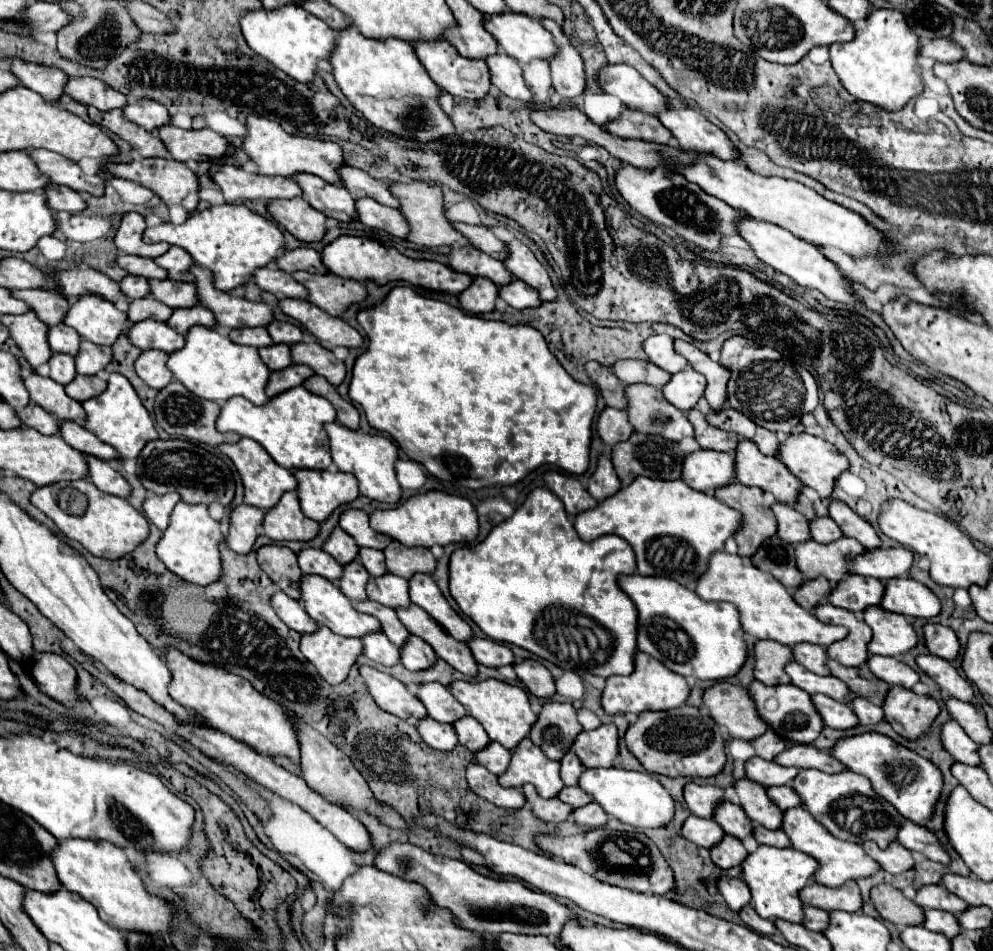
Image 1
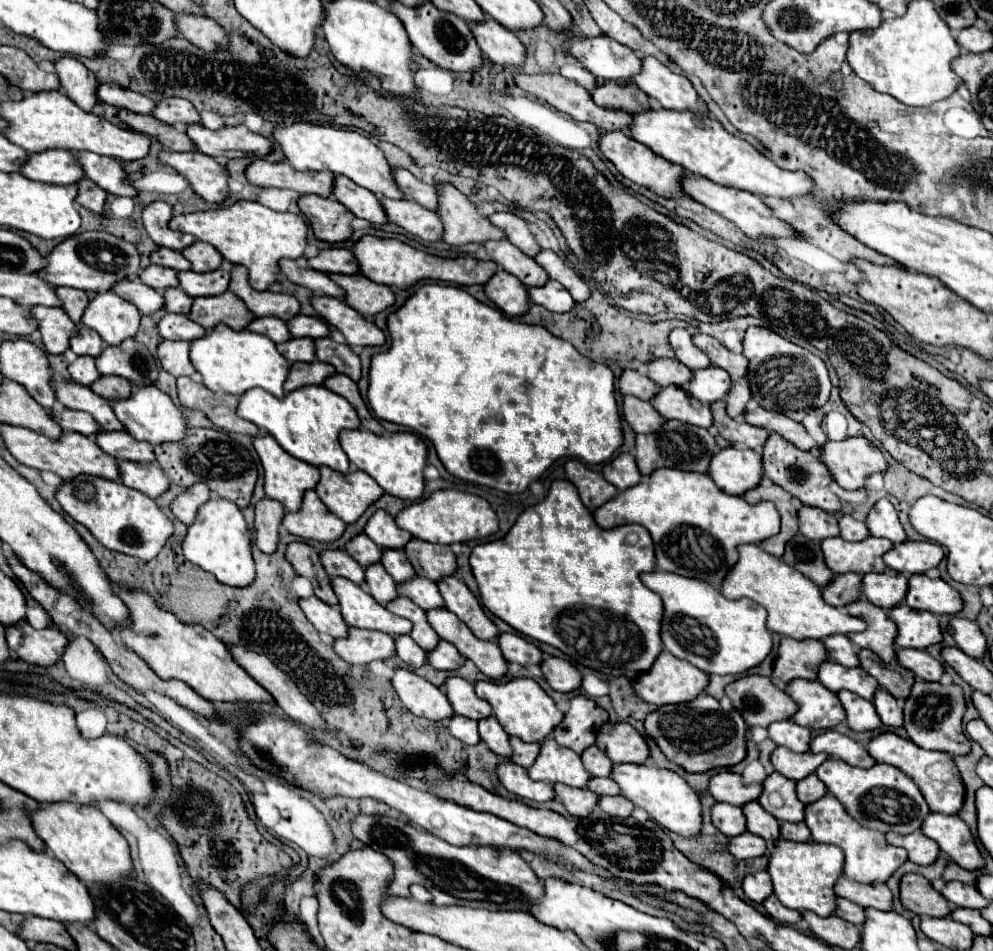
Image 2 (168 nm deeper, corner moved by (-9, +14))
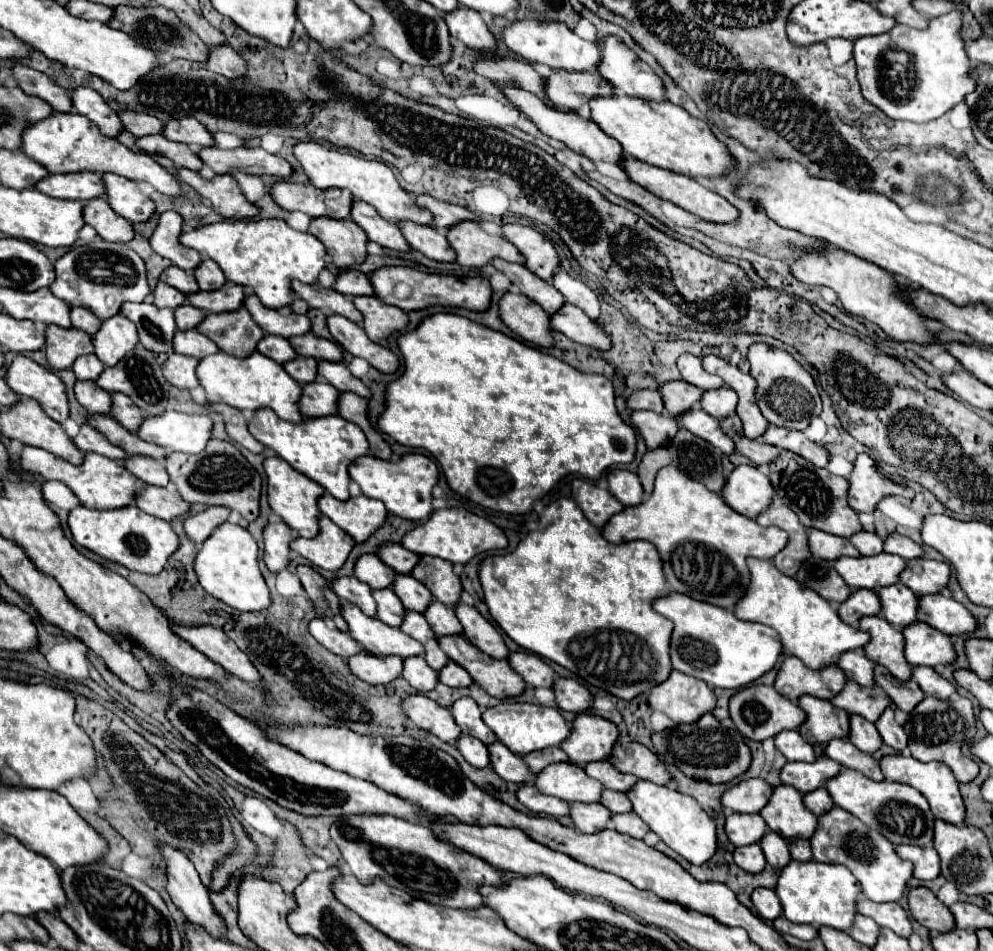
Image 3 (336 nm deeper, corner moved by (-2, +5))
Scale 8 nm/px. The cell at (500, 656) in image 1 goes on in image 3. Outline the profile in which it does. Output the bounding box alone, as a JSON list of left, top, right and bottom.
[507,651,555,687]

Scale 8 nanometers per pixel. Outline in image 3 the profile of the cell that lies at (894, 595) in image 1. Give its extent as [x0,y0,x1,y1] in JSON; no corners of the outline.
[917,595,977,635]

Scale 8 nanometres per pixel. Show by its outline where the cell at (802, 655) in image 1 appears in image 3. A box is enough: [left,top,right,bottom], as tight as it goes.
[837,651,875,687]

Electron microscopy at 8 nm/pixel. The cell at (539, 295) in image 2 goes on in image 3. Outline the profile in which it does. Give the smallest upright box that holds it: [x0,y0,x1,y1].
[549,303,611,349]

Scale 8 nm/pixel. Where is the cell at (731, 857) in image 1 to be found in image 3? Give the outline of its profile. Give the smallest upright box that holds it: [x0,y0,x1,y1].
[733,843,765,873]

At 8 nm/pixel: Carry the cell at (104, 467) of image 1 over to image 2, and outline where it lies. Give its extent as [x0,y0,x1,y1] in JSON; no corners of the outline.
[120,462,170,500]

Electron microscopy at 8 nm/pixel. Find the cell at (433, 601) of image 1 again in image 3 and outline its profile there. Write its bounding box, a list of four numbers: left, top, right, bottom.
[455,603,509,659]

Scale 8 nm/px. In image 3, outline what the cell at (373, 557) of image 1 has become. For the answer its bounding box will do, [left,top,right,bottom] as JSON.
[391,573,433,613]

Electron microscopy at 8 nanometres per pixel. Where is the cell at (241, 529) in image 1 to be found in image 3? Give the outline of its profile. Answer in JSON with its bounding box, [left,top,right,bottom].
[263,521,297,573]

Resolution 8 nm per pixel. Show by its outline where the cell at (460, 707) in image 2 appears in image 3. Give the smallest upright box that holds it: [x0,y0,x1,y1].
[451,697,497,745]

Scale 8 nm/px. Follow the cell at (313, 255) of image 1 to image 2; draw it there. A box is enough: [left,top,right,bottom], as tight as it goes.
[308,248,360,274]

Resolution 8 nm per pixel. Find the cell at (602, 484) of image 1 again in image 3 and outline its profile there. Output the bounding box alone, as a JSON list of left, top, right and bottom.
[607,469,643,505]

